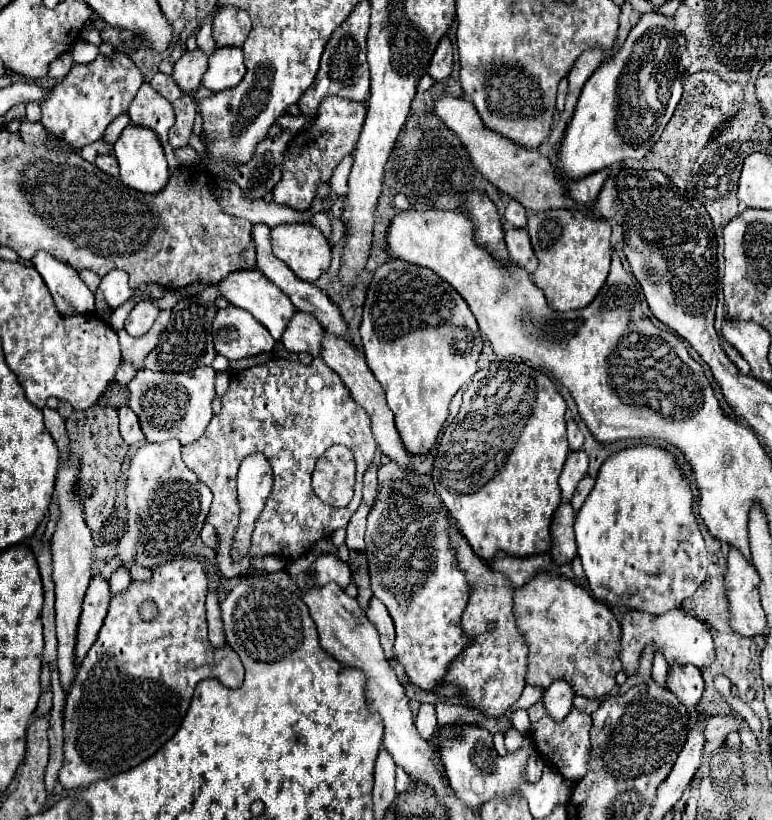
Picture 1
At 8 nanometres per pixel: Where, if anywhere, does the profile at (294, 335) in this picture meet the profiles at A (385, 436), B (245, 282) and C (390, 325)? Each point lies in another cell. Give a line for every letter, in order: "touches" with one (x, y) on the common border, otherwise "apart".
A: touches (320, 343)
B: touches (286, 324)
C: apart

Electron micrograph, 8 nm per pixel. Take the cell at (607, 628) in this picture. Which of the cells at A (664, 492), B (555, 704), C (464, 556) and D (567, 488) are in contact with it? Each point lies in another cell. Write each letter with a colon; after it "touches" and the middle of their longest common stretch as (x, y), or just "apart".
A: touches (599, 599)
B: touches (565, 680)
C: touches (521, 634)
D: apart

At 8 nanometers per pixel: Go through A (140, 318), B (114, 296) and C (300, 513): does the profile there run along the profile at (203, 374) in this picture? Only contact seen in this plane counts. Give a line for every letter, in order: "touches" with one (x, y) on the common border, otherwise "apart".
A: apart
B: apart
C: touches (201, 435)

